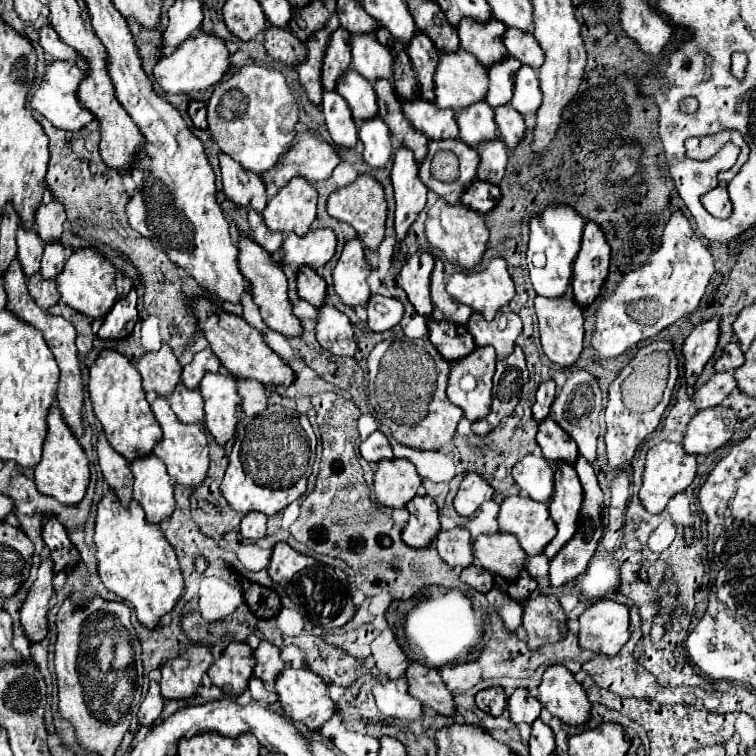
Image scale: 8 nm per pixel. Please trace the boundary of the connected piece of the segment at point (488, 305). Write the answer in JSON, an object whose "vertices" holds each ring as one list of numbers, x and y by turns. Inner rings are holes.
{"vertices":[[494,257,484,271,458,271,448,277,446,291,458,301,492,321,514,297,514,283,502,257]]}

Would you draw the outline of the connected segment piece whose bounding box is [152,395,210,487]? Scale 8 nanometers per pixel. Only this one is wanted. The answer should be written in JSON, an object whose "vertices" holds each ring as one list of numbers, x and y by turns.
{"vertices":[[160,395,152,401,152,411,164,431,160,443,154,447,154,453,166,463,168,467,168,475,172,477,174,483,186,485,186,487,196,487,202,483,202,479,206,477,208,471,208,441,206,441,206,433,202,429,202,425,198,423,180,423,180,419,176,419,176,415,172,413,168,399,160,399]]}

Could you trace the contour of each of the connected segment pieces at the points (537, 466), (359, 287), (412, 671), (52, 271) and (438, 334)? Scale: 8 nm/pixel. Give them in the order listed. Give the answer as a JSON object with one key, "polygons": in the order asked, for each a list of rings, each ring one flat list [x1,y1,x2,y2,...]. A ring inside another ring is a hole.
{"polygons":[[[526,455,512,469,512,477,516,485,522,489,522,493,540,503,548,503,548,499,552,497,552,475,554,469,550,467,550,463,544,457,534,455]],[[358,237,348,239,342,255,332,271,334,289,342,303,346,305,366,305,370,289,366,277,370,275,370,265,364,259,364,247]],[[410,663,408,669,408,691,412,697,416,697,422,705,432,707,436,713,444,717,456,715,456,705,452,693,446,689,442,677,438,675,438,669,426,667,420,663]],[[60,241,46,243,46,249,44,249,44,255,42,255,42,267,40,267,42,277,46,277,46,279,56,277,62,271,62,265,64,265,64,247,62,247,62,243]],[[428,321,428,329,430,329,430,343,448,363,458,361,470,355,472,349,476,349,474,339,466,327,448,321]]]}

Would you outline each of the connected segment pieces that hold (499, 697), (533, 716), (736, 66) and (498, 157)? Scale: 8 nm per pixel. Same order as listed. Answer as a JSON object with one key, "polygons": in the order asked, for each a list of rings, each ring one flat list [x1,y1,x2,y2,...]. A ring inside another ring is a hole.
{"polygons":[[[492,687,492,689,484,689,476,695,476,705,492,715,492,717,498,717,502,715,502,711,506,709,506,695,504,695,504,689,502,687]],[[516,689,508,699,508,711,510,711,512,723,516,723,516,725,520,725,520,723,532,725,540,717,542,705,526,689]],[[734,53,732,55,732,63,730,63,730,71,739,80,744,79,744,73,746,73,746,65,748,65,748,59,744,53]],[[500,139,482,141,478,145,478,155,480,155,478,179,498,185,506,173,506,163,508,163,506,145]]]}

